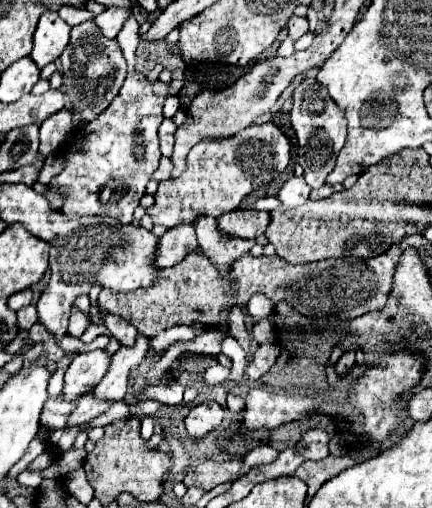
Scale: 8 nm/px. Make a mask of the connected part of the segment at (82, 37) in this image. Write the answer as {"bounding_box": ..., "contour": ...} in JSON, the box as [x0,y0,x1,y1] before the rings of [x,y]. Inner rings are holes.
{"bounding_box":[61,22,127,130],"contour":[[[83,22],[71,30],[71,42],[61,54],[61,68],[63,92],[67,94],[73,112],[71,130],[83,130],[89,122],[93,122],[117,96],[127,74],[127,62],[117,40],[97,36],[95,22]]]}

